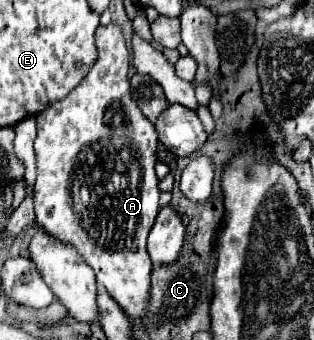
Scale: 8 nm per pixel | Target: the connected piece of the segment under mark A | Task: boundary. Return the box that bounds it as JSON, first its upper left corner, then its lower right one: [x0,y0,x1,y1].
[34,23,160,321]

